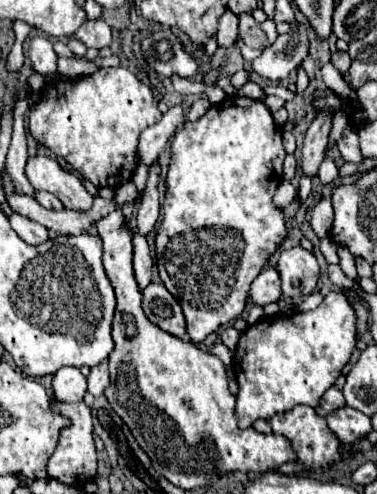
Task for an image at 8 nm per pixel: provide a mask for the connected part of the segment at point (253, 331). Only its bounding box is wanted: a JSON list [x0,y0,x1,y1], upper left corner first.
[235,291,357,429]

